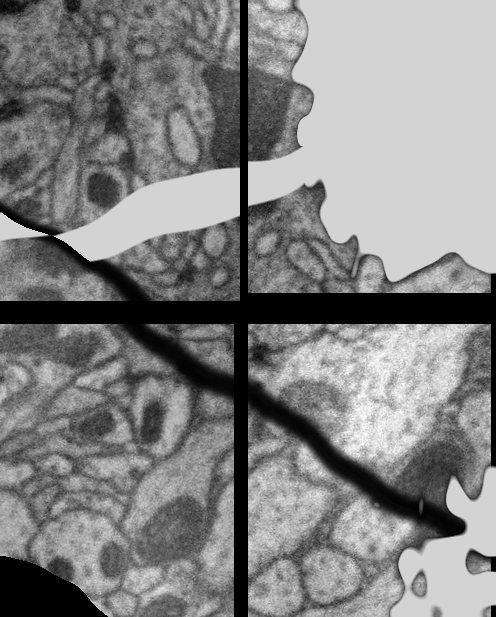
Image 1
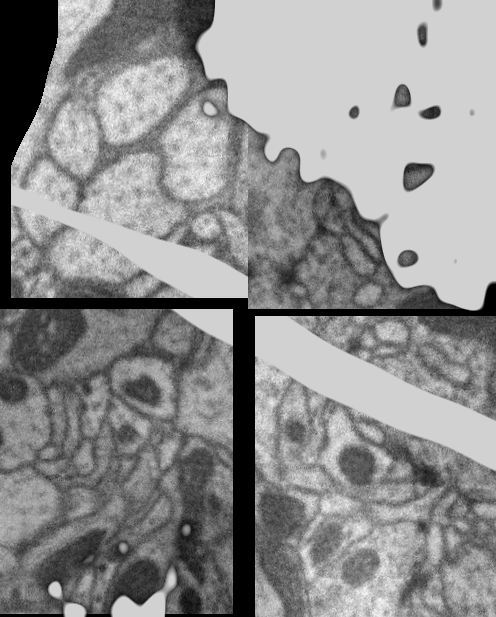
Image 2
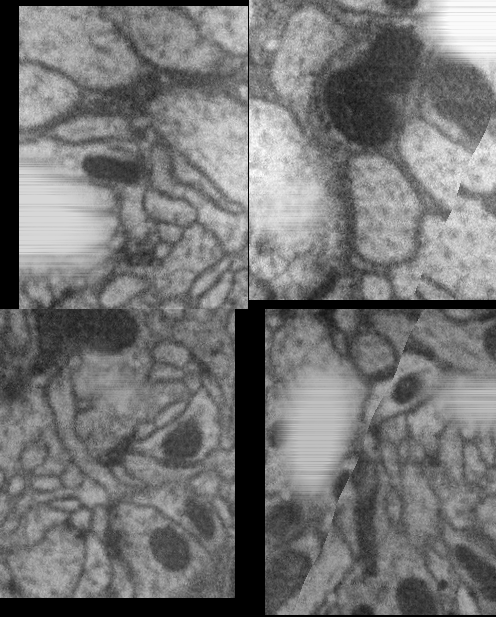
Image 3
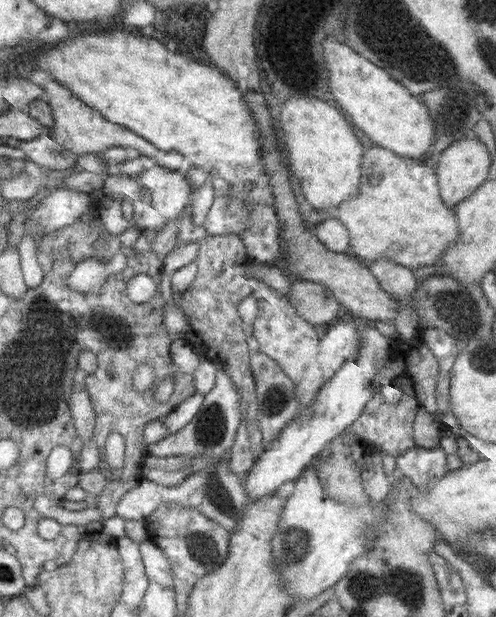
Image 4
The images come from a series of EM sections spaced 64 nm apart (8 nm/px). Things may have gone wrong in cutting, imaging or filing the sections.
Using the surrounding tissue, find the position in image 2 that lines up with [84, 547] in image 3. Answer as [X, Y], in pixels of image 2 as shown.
[446, 570]

